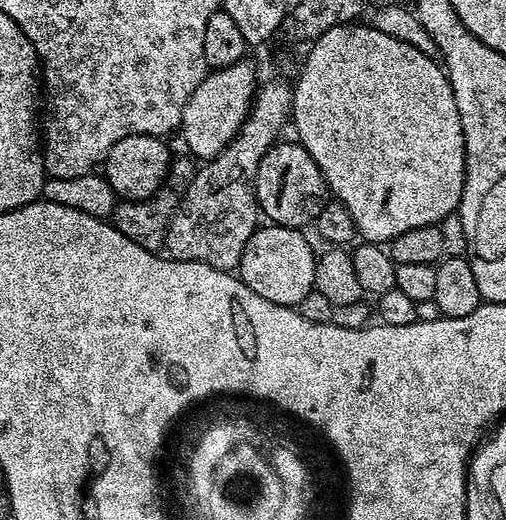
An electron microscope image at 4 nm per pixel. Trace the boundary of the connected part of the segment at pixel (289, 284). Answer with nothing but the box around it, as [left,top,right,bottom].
[237,227,317,308]

